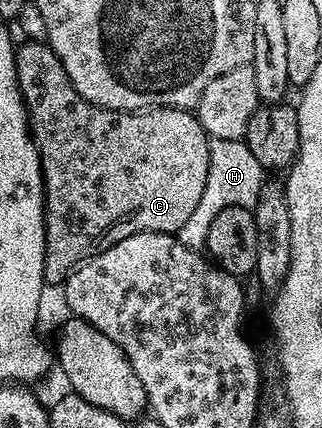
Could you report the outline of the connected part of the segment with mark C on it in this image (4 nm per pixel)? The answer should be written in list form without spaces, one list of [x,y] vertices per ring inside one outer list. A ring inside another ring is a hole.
[[[24,40],[21,43],[16,46],[16,75],[18,76],[24,107],[28,110],[28,127],[35,137],[36,147],[40,153],[40,167],[44,173],[45,283],[63,283],[64,279],[80,263],[87,262],[88,259],[106,252],[106,248],[118,244],[118,240],[126,240],[126,236],[134,236],[138,232],[162,232],[163,234],[179,235],[182,224],[186,224],[186,220],[190,220],[194,208],[198,208],[198,200],[202,200],[210,162],[210,152],[208,151],[210,139],[208,133],[202,128],[202,124],[197,120],[195,113],[192,110],[179,110],[169,106],[153,106],[146,110],[107,110],[101,106],[95,106],[93,102],[86,100],[72,87],[66,72],[62,68],[62,60],[50,49],[47,41]]]

